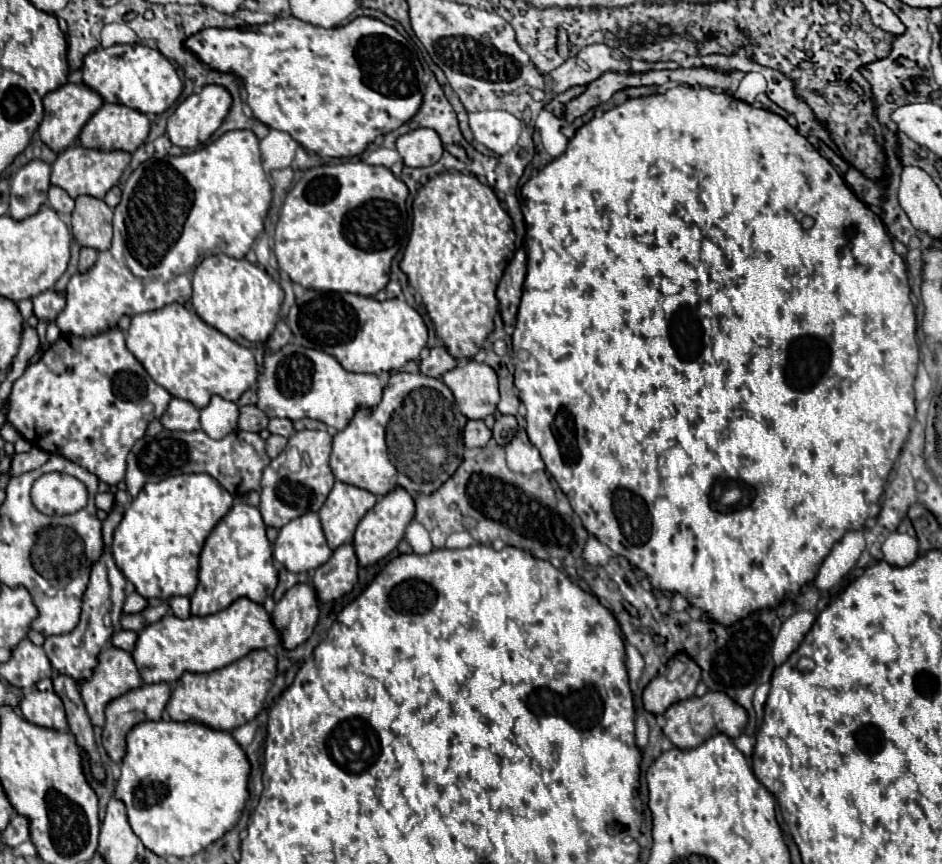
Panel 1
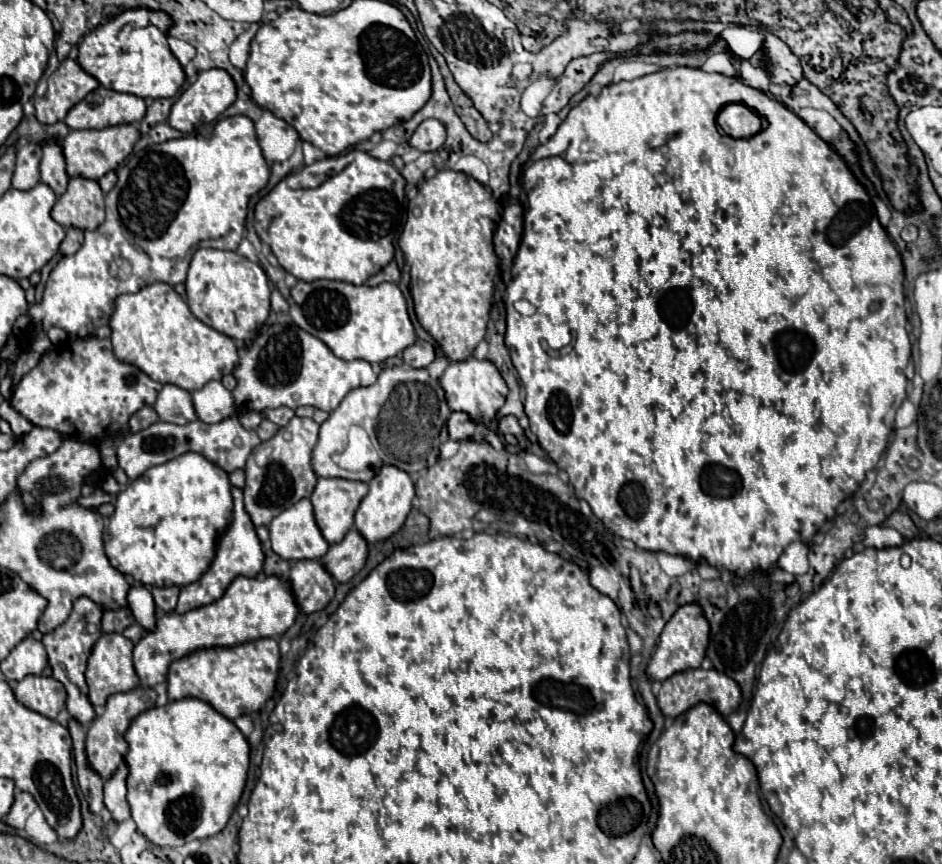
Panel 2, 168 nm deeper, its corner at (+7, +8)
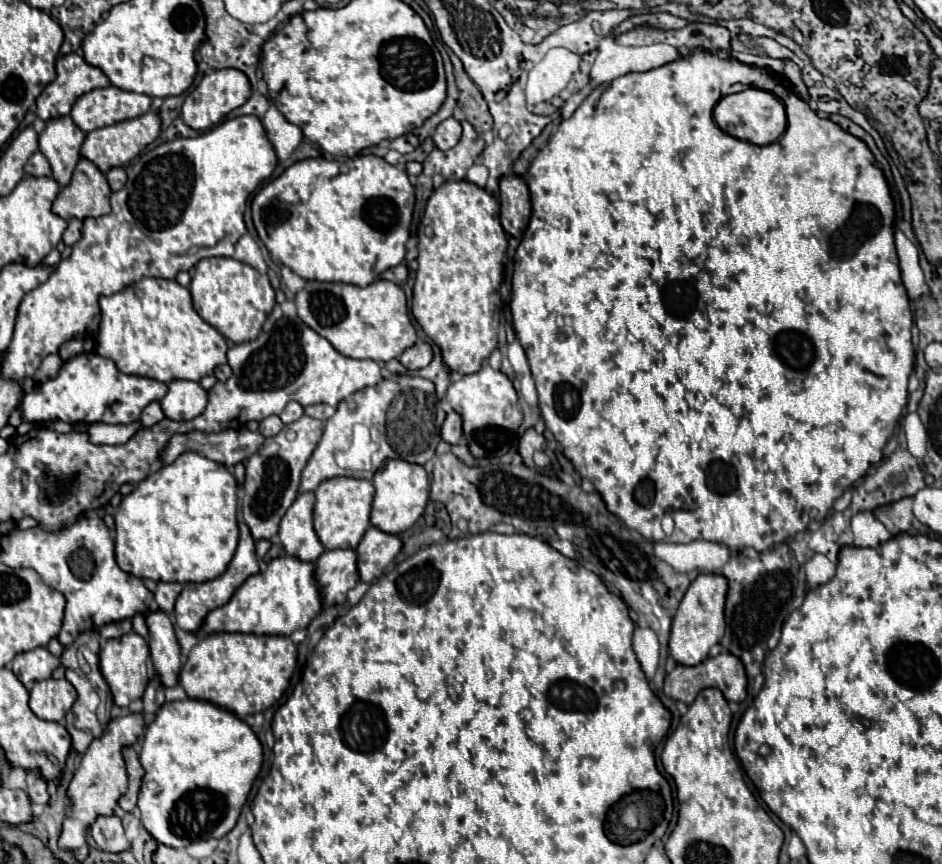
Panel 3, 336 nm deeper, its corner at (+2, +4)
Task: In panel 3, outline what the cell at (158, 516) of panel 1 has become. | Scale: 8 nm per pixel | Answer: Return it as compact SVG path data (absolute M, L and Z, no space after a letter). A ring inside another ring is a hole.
M182 453L174 463L148 475L126 495L114 515L116 519L116 561L120 569L152 581L200 583L216 579L234 557L238 545L238 483L220 463L198 453Z

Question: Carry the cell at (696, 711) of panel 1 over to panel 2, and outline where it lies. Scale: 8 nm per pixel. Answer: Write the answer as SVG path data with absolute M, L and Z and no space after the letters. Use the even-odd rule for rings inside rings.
M689 669L689 671L683 671L683 673L675 673L667 681L663 681L661 693L657 697L661 713L665 717L673 717L673 719L679 717L681 713L685 713L687 709L691 709L693 705L701 703L701 701L713 705L723 717L727 717L739 707L741 689L739 689L739 685L733 679L729 679L723 673L717 673L715 669L709 669L709 671L705 671L705 669Z

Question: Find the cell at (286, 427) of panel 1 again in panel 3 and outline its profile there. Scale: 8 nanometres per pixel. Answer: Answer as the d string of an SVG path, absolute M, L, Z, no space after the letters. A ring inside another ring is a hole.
M290 401L290 403L286 405L286 409L280 413L280 419L282 419L284 425L290 425L292 421L300 419L302 415L304 415L304 407L302 407L300 403L296 403L296 401Z

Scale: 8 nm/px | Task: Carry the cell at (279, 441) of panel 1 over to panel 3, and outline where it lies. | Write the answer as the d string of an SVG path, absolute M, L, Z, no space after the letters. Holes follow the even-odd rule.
M272 415L272 417L266 417L260 421L260 433L264 437L274 437L276 433L280 433L284 429L284 423L280 421L278 415Z

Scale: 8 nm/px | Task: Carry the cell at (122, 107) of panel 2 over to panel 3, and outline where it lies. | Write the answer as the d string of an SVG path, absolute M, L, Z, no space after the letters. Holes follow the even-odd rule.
M110 85L102 89L92 89L90 93L78 97L76 103L72 105L70 117L84 133L90 133L98 127L140 117L150 107L152 99L148 95L122 91Z

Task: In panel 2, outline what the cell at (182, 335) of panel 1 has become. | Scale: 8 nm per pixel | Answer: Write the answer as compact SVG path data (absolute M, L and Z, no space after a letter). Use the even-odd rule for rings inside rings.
M153 283L143 287L139 293L133 295L119 295L115 299L115 311L109 321L111 327L111 341L115 357L139 367L145 371L151 379L159 383L171 383L187 391L197 391L209 381L221 381L223 375L233 373L233 369L239 365L237 355L237 343L233 343L231 337L225 333L215 331L213 327L201 323L187 307L187 303L177 295L177 291L167 283Z

